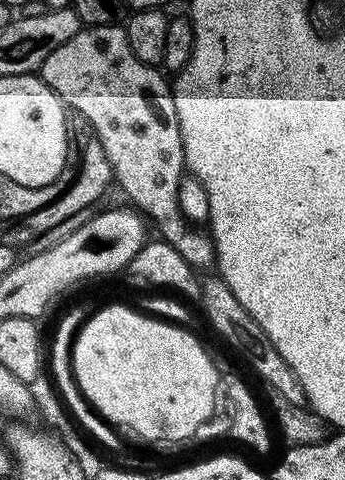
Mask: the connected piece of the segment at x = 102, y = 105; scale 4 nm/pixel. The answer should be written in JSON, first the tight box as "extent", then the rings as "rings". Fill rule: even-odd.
{"extent":[39,23,217,271],"rings":[[[114,23],[82,27],[63,47],[55,47],[47,55],[39,76],[97,132],[96,144],[110,161],[116,184],[121,184],[132,208],[157,224],[160,240],[173,247],[194,271],[212,270],[217,264],[212,236],[190,225],[179,211],[177,188],[186,172],[185,152],[173,90],[170,82],[165,82],[166,74],[135,59],[126,30]]]}

